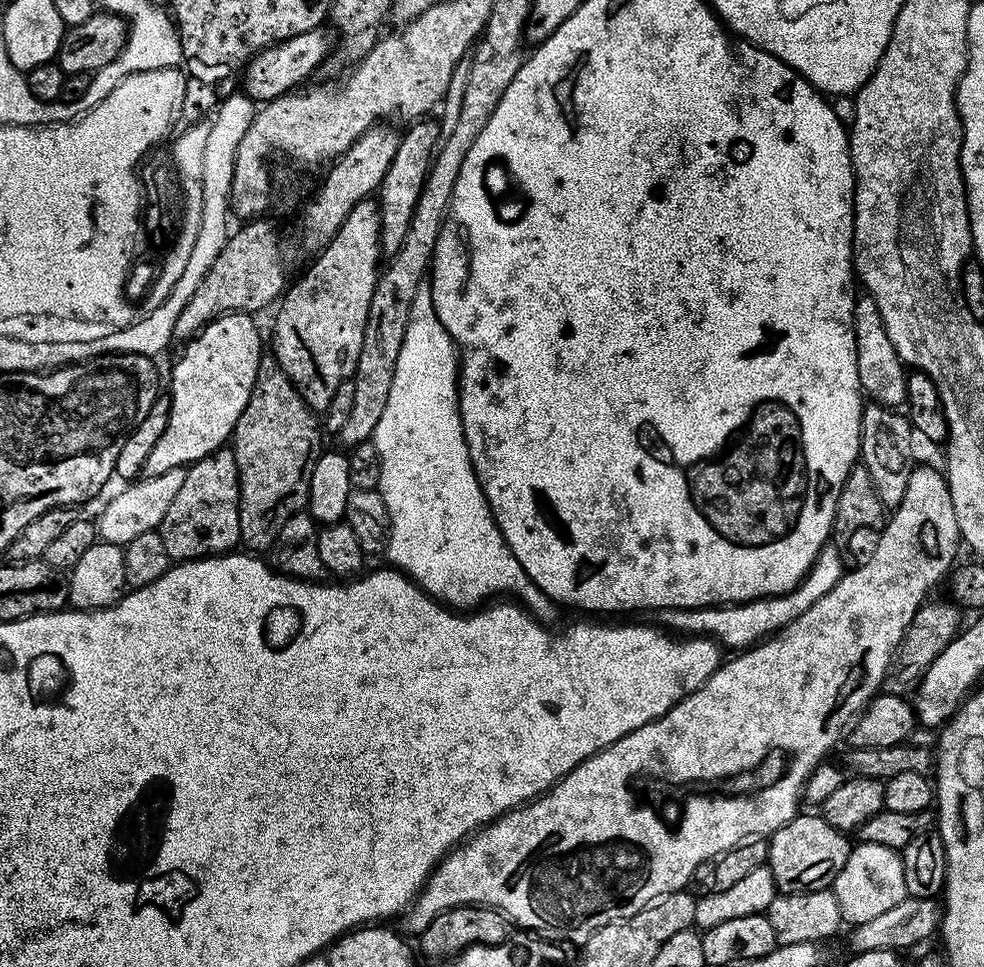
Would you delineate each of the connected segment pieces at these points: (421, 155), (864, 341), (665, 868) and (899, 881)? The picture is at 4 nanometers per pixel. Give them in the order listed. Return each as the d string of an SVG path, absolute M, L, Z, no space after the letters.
M421 118L409 123L405 128L408 129L403 129L398 150L394 150L394 158L386 170L386 178L382 178L378 189L380 246L389 254L395 254L404 245L410 222L414 218L414 210L418 206L418 198L422 194L422 186L426 182L437 151L435 142L438 140L439 126L435 119Z
M867 294L861 295L854 306L854 342L856 343L856 357L858 358L858 378L863 395L869 401L881 404L887 408L903 409L908 402L906 394L906 378L909 369L898 358L898 350L890 343L890 334L886 334L886 322L882 322L882 310L878 310L878 302Z
M928 464L922 465L921 468L920 465L913 467L910 483L906 486L906 494L902 497L902 502L887 517L884 529L879 534L878 546L874 546L874 554L870 554L868 560L857 563L853 567L856 568L853 572L852 569L845 571L834 586L834 590L830 590L830 594L825 594L823 598L818 598L818 602L814 602L814 606L810 606L806 614L798 614L794 622L790 622L763 642L733 655L736 656L733 660L725 659L720 668L714 670L714 674L710 674L710 678L701 688L678 701L666 714L662 714L646 726L638 726L638 730L618 738L618 742L606 746L602 751L595 752L590 758L574 766L570 774L566 774L547 792L543 792L528 804L523 804L521 808L510 810L491 824L485 824L480 831L472 833L463 844L456 845L436 865L436 869L428 877L428 883L407 909L409 930L413 934L422 933L438 913L451 908L461 908L467 904L479 904L503 912L513 925L521 924L524 928L545 932L548 935L545 937L556 942L569 940L576 946L583 946L596 929L638 914L638 910L642 910L651 900L662 894L687 889L690 881L697 875L696 868L703 869L723 852L743 844L749 838L771 837L773 832L786 826L786 822L790 822L801 811L806 778L810 778L810 774L818 765L825 763L827 756L824 755L839 740L841 743L852 721L864 711L866 705L872 701L872 697L881 691L884 675L892 667L892 657L903 642L906 630L916 617L917 610L929 599L928 591L940 579L943 581L957 563L956 551L962 548L962 541L958 530L958 517L954 514L954 502L950 502L950 490L945 473L941 469L939 472L938 469L931 468Z
M863 842L853 847L852 853L846 858L846 866L842 866L831 886L833 894L838 898L838 906L849 925L870 922L870 918L898 906L898 902L902 902L908 895L900 858L901 853L895 848Z

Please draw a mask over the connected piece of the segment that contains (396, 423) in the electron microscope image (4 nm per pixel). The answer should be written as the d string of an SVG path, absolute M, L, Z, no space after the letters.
M425 278L418 282L418 294L414 294L414 302L410 306L410 322L406 322L406 338L402 338L402 351L398 353L398 362L394 366L394 382L390 386L390 398L386 398L386 410L382 410L382 419L378 421L371 443L375 444L378 450L378 458L380 459L380 487L378 491L380 497L386 502L386 510L390 514L390 526L392 527L386 549L387 563L403 572L405 576L409 576L423 592L427 592L429 596L433 596L441 604L451 606L453 609L472 610L481 602L484 602L479 602L479 600L484 600L487 596L494 595L495 592L509 592L512 595L509 597L519 601L537 620L548 622L548 619L558 611L557 605L529 578L526 570L522 570L518 558L514 558L510 546L506 546L506 538L502 538L502 530L498 530L498 526L494 522L492 511L486 502L486 494L472 469L470 454L464 441L464 431L460 421L456 343L450 338L446 326L442 326L442 322L438 318L438 310L434 310L431 279Z

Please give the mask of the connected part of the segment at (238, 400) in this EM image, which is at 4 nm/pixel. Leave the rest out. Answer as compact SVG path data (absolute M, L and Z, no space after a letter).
M230 312L227 316L219 316L181 347L184 349L172 368L172 409L168 415L168 425L146 458L144 476L166 474L166 470L195 464L197 460L206 458L229 443L238 418L242 418L242 410L246 410L246 402L250 402L250 390L254 390L254 378L258 374L258 362L262 355L260 332L252 320L255 319L246 312Z

